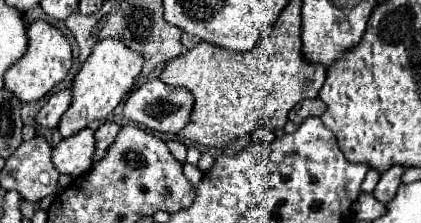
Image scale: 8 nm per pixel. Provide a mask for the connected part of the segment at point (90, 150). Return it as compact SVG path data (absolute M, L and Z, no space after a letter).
M82 129L76 135L62 139L56 147L52 147L52 163L58 173L66 173L72 177L80 177L92 165L94 155L94 131Z

